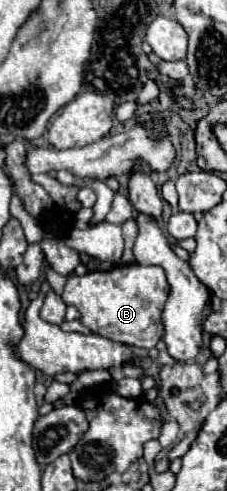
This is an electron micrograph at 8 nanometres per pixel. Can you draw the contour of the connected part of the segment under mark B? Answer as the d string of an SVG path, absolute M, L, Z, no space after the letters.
M122 264L112 270L94 270L84 276L70 274L62 292L62 300L68 306L76 306L80 322L94 334L124 342L136 348L154 348L164 336L162 310L168 298L166 274L160 266Z

